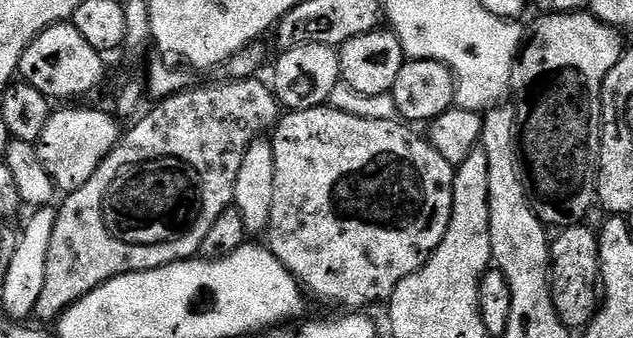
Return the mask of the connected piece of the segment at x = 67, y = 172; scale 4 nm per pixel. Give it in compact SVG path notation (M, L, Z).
M85 104L70 106L73 106L70 110L54 109L50 113L47 128L43 128L43 136L39 136L35 143L39 160L43 160L43 168L47 168L47 176L51 176L62 195L75 192L75 188L81 187L89 179L95 168L99 168L99 164L109 155L111 148L115 148L123 133L112 113L88 110Z

